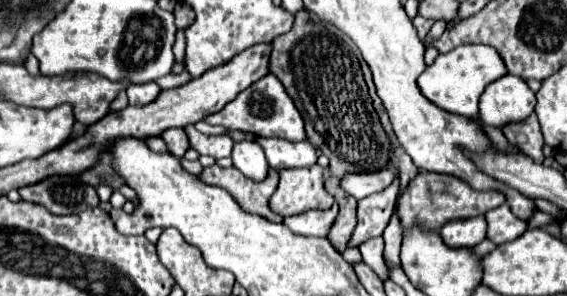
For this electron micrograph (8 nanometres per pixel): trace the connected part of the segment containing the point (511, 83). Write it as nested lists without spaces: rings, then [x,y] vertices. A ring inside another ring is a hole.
[[[512,74],[486,86],[480,96],[480,120],[486,126],[506,126],[512,122],[522,122],[534,114],[536,96],[528,84]]]

